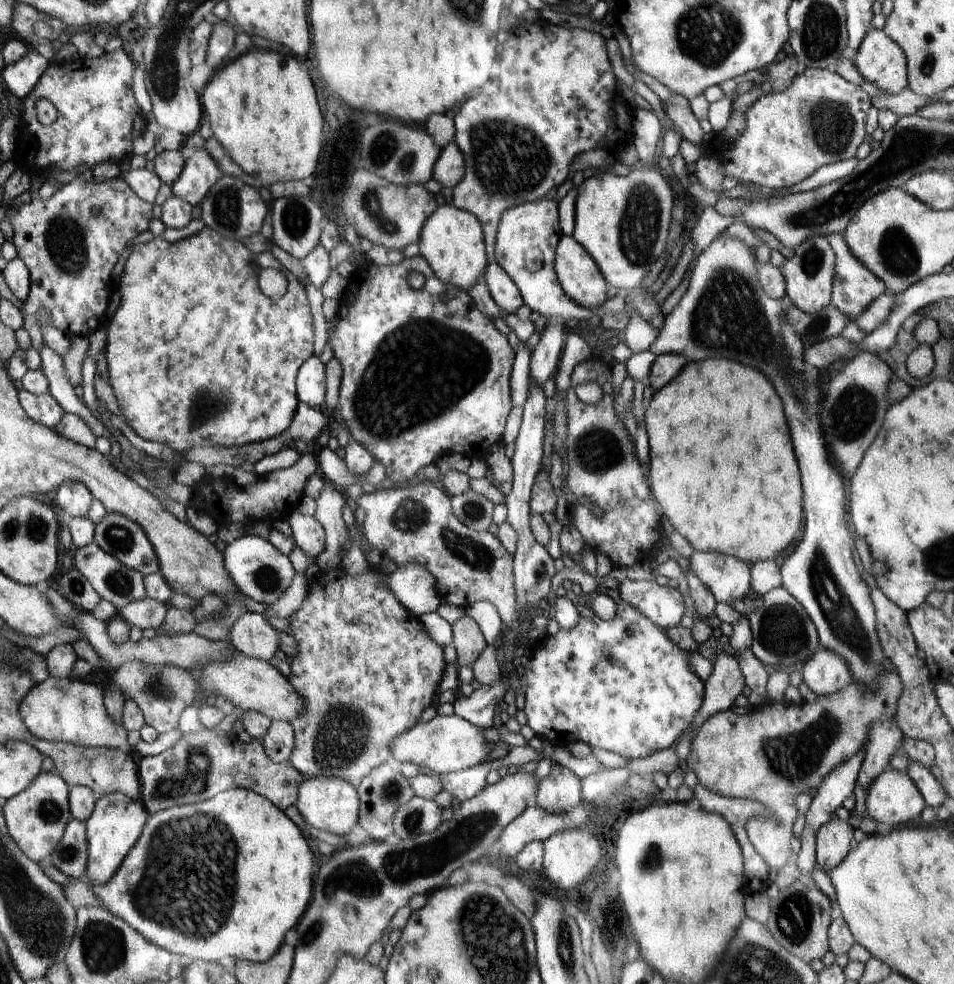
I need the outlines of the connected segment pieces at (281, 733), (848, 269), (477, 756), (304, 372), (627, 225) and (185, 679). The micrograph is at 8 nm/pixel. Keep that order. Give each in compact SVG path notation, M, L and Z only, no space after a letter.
M273 720L260 743L274 764L288 763L295 745L292 725L286 721Z
M832 232L826 236L836 257L835 275L833 289L831 292L831 304L850 321L857 318L872 304L879 296L886 292L886 285L870 269L867 269L851 252L843 233Z
M456 713L439 715L427 721L418 721L405 733L398 735L390 743L390 760L395 765L410 762L420 767L428 767L437 775L461 771L482 763L495 745L487 741L477 725L470 724Z
M312 355L299 368L295 380L296 398L300 403L320 408L325 401L325 364Z
M636 165L628 175L620 176L604 171L584 179L578 187L575 225L571 235L590 253L610 287L617 288L622 294L640 286L642 278L666 246L674 199L669 182L658 168Z
M130 661L110 673L114 686L126 698L136 701L142 711L146 725L158 734L177 728L180 715L196 699L197 682L192 672L172 665L149 665L140 661Z

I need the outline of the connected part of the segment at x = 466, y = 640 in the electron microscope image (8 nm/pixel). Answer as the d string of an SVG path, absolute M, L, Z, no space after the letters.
M464 615L452 627L453 644L457 652L456 665L471 667L487 645L480 629L471 616Z

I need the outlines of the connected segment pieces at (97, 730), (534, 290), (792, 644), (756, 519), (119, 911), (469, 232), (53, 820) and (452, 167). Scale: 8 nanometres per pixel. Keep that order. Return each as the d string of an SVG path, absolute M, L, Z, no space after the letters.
M47 674L20 703L19 713L28 730L38 738L130 753L132 745L127 739L128 731L106 712L103 694L98 685L84 682L81 678L56 678Z
M550 195L506 209L500 217L495 240L495 263L517 284L524 305L544 317L559 316L588 321L594 314L574 304L564 294L555 273L555 250L563 233L558 220L558 202Z
M782 586L775 588L763 596L762 606L758 609L748 611L749 625L752 631L751 650L752 654L769 670L778 668L793 668L796 662L806 662L821 646L815 624L810 617L802 610L798 600Z
M704 360L704 362L687 363L680 376L670 382L666 388L658 389L651 401L645 406L645 429L650 440L649 473L647 480L649 489L655 501L661 508L661 514L668 518L668 522L676 532L680 533L692 545L695 551L701 553L717 552L733 556L742 562L755 563L758 561L778 558L788 546L796 542L796 536L802 526L803 488L800 486L800 472L796 464L796 456L792 450L792 442L788 436L786 418L782 412L782 402L774 392L772 384L754 368L742 366L738 362L728 360Z
M230 788L198 803L176 806L170 810L154 813L147 819L139 839L128 851L114 876L104 884L90 882L90 880L86 880L86 884L90 884L92 894L95 894L96 898L115 917L129 924L147 941L177 957L188 961L200 959L218 963L221 958L230 956L230 958L263 963L270 960L270 957L282 946L286 932L297 926L310 904L313 891L312 864L314 864L314 860L312 860L312 850L307 839L304 832L286 816L286 813L274 806L267 798L246 789Z
M438 205L437 209L426 219L417 242L420 258L426 260L433 273L444 283L467 291L483 279L486 265L489 263L484 244L483 230L476 216L454 205Z
M42 771L26 790L1 802L9 835L18 848L35 863L42 864L44 860L49 860L66 825L73 818L69 809L69 792L70 787L59 774Z
M450 143L441 148L436 160L431 178L444 188L452 188L462 180L465 158L456 143Z

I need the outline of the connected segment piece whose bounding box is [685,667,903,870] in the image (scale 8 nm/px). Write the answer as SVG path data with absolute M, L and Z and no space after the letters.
M888 667L872 693L864 693L852 682L833 695L818 697L814 704L804 701L800 704L765 702L753 706L746 714L736 714L730 709L711 714L693 736L685 762L696 774L698 782L708 790L723 797L756 800L768 808L768 817L757 815L748 818L745 831L769 868L778 870L794 858L790 840L793 837L792 825L796 822L797 796L808 793L813 786L818 787L834 768L862 749L872 725L895 718L902 689L899 676Z

